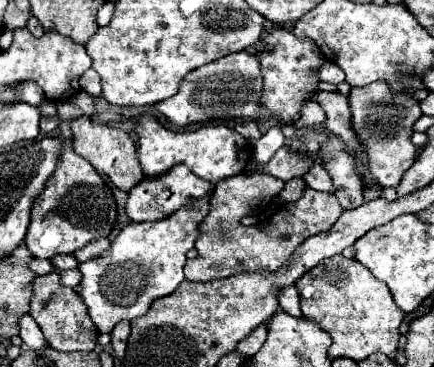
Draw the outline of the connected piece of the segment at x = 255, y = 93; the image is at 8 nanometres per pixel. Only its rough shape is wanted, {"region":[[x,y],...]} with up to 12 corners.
{"region":[[246,50],[192,70],[156,108],[174,126],[256,118],[262,76]]}

